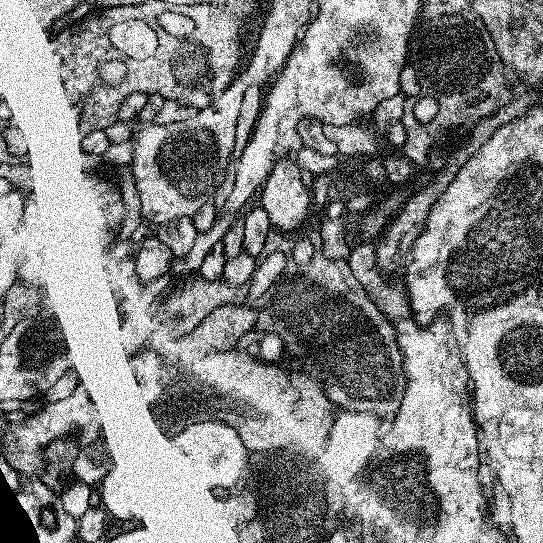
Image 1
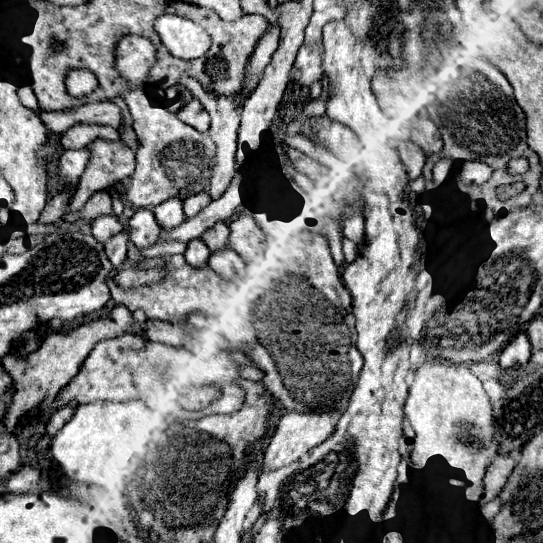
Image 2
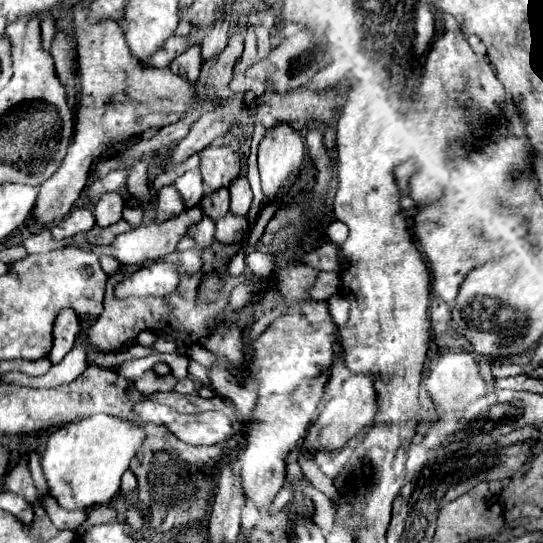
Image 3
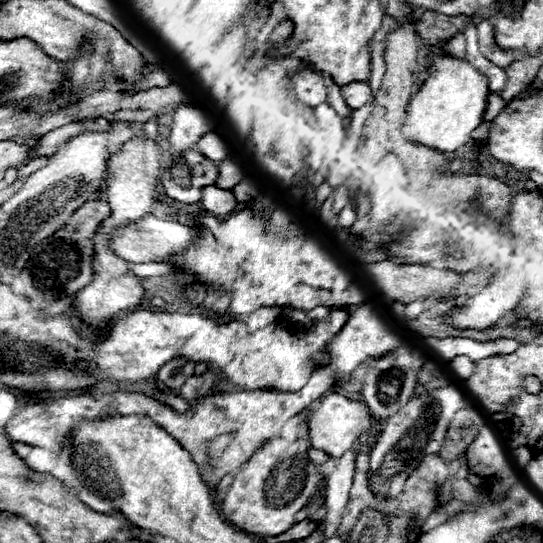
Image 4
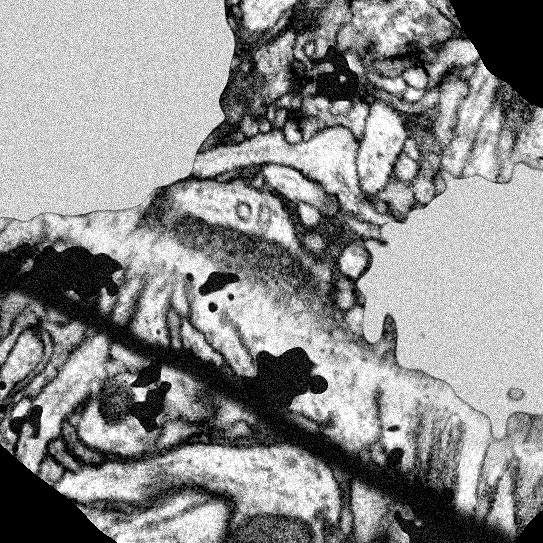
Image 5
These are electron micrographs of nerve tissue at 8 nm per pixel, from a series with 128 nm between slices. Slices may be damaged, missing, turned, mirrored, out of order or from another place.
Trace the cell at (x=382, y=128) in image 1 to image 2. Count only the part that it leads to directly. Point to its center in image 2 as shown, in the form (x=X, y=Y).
(x=413, y=158)

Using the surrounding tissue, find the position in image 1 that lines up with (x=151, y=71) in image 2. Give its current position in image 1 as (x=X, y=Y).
(x=122, y=84)

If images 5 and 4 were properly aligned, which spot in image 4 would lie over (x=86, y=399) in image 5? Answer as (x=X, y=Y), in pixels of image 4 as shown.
(x=303, y=507)

